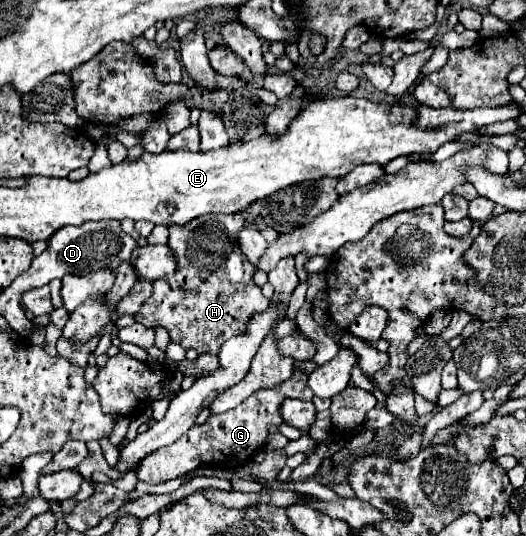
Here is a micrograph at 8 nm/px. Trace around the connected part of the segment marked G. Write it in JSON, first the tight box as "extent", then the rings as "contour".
{"extent":[137,362,313,484],"contour":[[[293,362],[293,366],[295,366],[295,374],[291,374],[287,382],[273,386],[273,390],[257,390],[255,394],[251,394],[251,398],[247,398],[237,408],[211,416],[203,426],[193,426],[191,430],[187,430],[187,434],[183,434],[183,438],[179,438],[175,444],[145,456],[145,460],[137,468],[137,478],[147,484],[161,484],[207,466],[227,468],[231,464],[231,468],[235,470],[243,468],[247,462],[251,462],[253,454],[257,454],[265,446],[269,428],[283,424],[283,418],[279,414],[279,406],[283,404],[283,400],[313,398],[311,388],[307,386],[307,374],[299,368],[301,362]]]}

